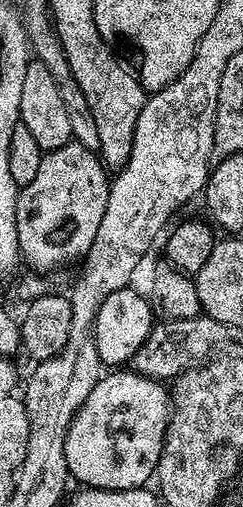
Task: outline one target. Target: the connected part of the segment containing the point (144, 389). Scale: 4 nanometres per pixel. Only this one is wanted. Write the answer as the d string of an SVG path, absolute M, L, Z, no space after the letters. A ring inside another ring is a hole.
M113 369L108 373L102 374L100 381L95 385L95 389L91 389L91 393L87 393L87 401L83 401L83 405L75 413L75 417L71 421L71 425L67 429L67 437L65 438L65 456L67 457L67 469L70 476L74 480L81 482L82 488L98 487L104 491L122 491L123 489L135 489L136 487L145 487L146 484L154 478L157 466L159 465L159 457L163 453L163 441L167 433L167 425L171 414L171 391L164 382L156 379L148 379L140 375L138 371L132 369Z

